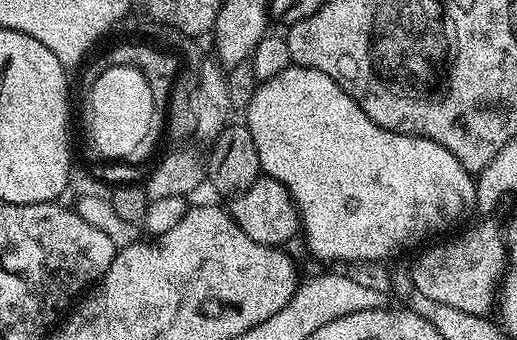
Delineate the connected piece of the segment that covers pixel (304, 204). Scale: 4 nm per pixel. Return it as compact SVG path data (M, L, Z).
M293 65L282 73L263 80L257 87L253 99L248 103L246 115L248 115L246 126L250 129L250 137L254 137L254 145L258 149L261 172L274 177L274 181L278 181L290 193L296 211L300 214L302 239L304 235L316 259L329 259L332 263L376 263L379 259L388 259L391 255L398 254L399 251L408 251L416 246L419 248L421 246L419 243L423 239L446 230L451 223L458 222L467 213L468 207L470 211L476 206L476 180L473 172L467 171L458 161L458 157L450 153L450 149L438 145L433 139L423 139L417 135L403 135L382 129L377 123L370 121L366 113L362 113L360 106L334 80L326 77L326 73L322 73L316 67Z

